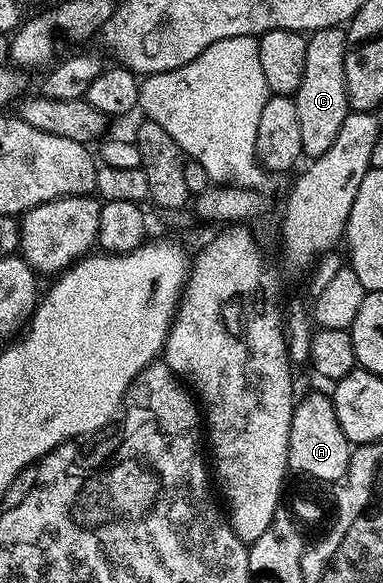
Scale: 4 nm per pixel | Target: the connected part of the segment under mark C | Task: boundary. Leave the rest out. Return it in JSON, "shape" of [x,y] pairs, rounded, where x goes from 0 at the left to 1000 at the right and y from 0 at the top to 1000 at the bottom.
{"shape":[[[864,45],[812,53],[802,60],[799,123],[789,123],[789,144],[768,163],[778,185],[778,213],[789,218],[789,254],[807,273],[841,268],[883,233],[893,206],[914,190],[903,158],[903,117],[898,82],[903,58],[896,50]]]}

